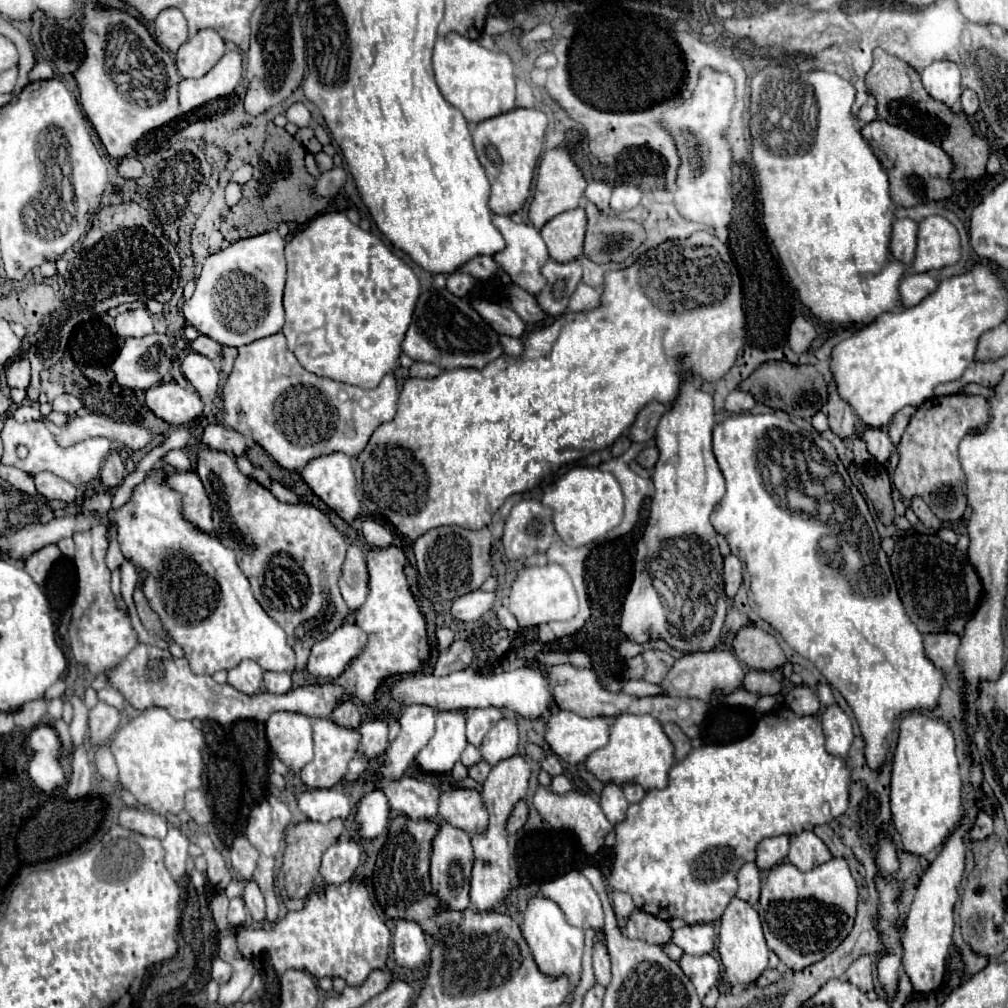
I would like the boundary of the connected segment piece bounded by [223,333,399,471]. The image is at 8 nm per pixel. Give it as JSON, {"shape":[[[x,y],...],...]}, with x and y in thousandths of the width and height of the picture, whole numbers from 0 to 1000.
{"shape":[[[275,330],[237,344],[231,368],[223,376],[221,392],[223,392],[221,398],[223,420],[233,428],[241,430],[243,434],[249,434],[253,439],[257,439],[281,465],[293,467],[299,465],[311,453],[316,453],[320,449],[338,447],[344,449],[346,453],[354,453],[362,445],[368,430],[378,420],[388,418],[392,414],[396,386],[392,372],[380,374],[380,378],[372,386],[356,386],[350,382],[328,378],[324,374],[314,374],[297,362],[293,352],[285,346],[283,332]]]}

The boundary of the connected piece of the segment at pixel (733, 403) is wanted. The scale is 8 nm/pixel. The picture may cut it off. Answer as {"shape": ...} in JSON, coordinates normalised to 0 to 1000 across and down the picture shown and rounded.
{"shape":[[[731,386],[729,390],[725,390],[725,392],[721,394],[721,400],[719,400],[719,404],[721,404],[725,410],[745,408],[749,402],[751,402],[749,394],[747,394],[745,390],[741,390],[741,388],[735,388],[735,386]]]}

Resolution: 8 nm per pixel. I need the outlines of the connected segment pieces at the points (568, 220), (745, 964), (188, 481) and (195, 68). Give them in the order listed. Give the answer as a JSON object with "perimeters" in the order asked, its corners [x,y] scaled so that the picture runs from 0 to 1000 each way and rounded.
{"perimeters":[[[[578,205],[561,209],[543,219],[537,235],[543,239],[545,255],[551,259],[568,259],[578,253],[578,235],[582,225],[582,211]]],[[[731,890],[725,892],[721,898],[717,910],[715,910],[715,924],[713,924],[713,938],[711,938],[715,955],[717,955],[717,975],[729,979],[731,975],[745,975],[751,973],[753,967],[761,961],[761,947],[763,941],[757,934],[757,922],[751,904],[741,898],[739,894],[733,894]]],[[[188,467],[188,469],[172,469],[164,473],[164,479],[176,487],[182,495],[180,499],[180,509],[182,513],[193,521],[201,529],[211,529],[209,525],[209,499],[205,497],[203,485],[197,477],[197,473]]],[[[199,29],[193,37],[178,47],[178,74],[180,76],[201,76],[221,55],[225,47],[213,29]]]]}

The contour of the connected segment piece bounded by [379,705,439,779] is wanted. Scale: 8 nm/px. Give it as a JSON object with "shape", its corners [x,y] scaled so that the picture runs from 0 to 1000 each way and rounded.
{"shape":[[[406,699],[400,703],[396,713],[398,727],[382,745],[384,755],[388,755],[388,763],[376,763],[376,769],[396,773],[406,763],[412,749],[432,729],[434,707],[436,705],[426,699]]]}

